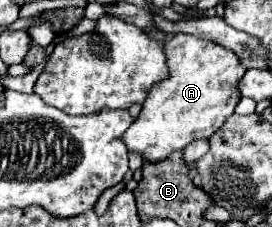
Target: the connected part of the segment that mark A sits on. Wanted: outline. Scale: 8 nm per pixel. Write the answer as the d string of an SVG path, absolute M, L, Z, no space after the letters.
M176 33L166 41L164 53L170 69L168 79L152 85L138 119L134 119L122 137L128 151L140 153L148 163L164 161L170 153L182 151L194 139L208 139L218 131L226 117L234 113L240 99L238 77L246 73L232 51L188 33Z

